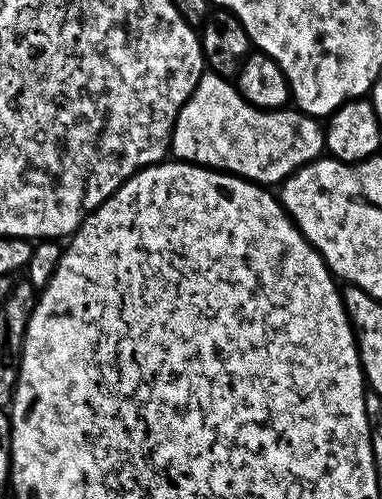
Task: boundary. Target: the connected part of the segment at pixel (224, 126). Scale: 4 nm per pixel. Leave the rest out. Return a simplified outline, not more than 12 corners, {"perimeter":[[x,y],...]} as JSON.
{"perimeter":[[208,70],[173,123],[176,159],[274,186],[325,151],[289,106]]}

